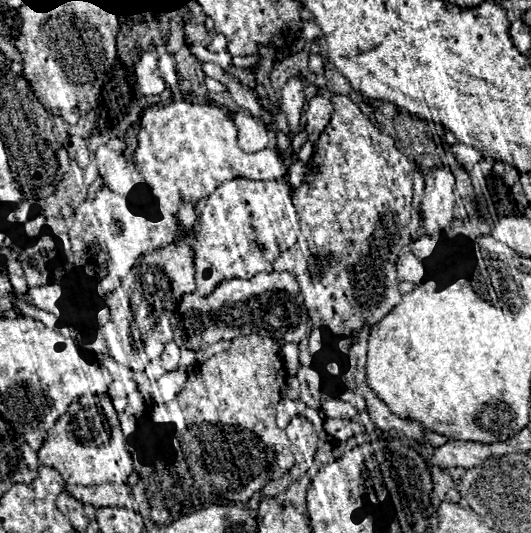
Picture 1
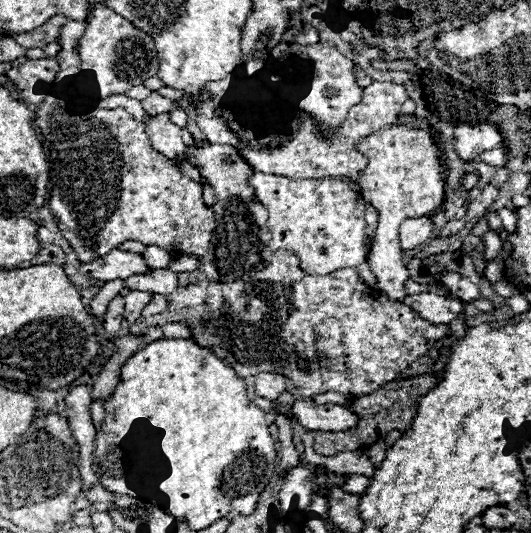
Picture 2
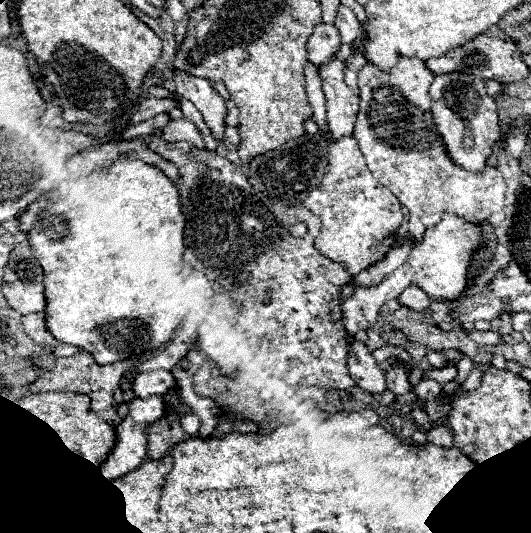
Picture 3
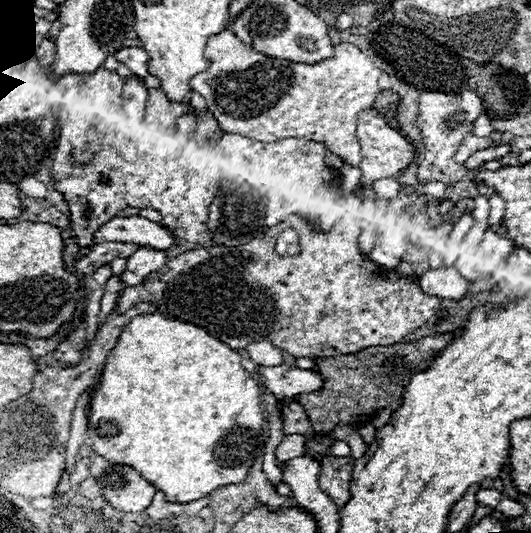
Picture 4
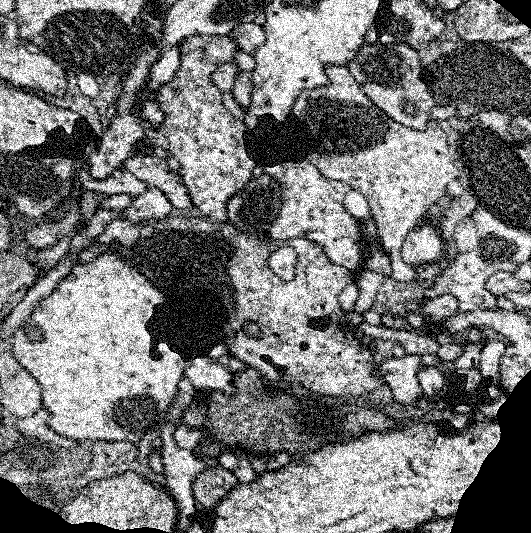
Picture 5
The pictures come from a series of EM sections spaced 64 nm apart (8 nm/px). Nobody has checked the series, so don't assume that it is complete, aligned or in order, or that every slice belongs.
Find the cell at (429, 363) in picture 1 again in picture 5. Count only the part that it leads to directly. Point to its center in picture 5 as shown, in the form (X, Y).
(109, 354)

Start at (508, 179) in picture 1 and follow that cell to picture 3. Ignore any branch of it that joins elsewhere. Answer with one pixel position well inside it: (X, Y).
(190, 424)

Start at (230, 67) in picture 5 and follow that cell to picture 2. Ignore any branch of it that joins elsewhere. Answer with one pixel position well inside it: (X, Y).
(163, 135)

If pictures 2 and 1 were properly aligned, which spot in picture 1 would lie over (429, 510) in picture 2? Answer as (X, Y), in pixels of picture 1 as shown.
(523, 101)

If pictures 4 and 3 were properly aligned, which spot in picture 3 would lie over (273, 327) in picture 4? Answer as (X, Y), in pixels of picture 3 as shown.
(225, 275)

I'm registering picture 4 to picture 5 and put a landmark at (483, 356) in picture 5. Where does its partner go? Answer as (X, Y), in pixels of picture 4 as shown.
(489, 221)

